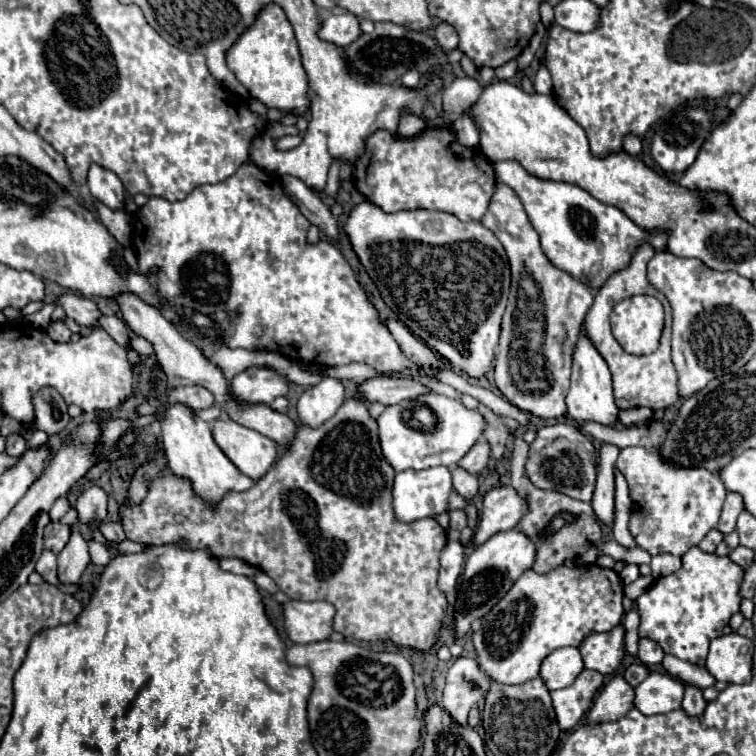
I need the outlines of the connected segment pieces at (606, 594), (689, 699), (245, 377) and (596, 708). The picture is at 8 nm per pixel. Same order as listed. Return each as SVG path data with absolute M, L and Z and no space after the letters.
M560 565L546 575L538 575L532 569L520 575L504 599L482 619L482 629L472 635L480 667L498 683L520 685L538 675L540 663L546 655L560 647L580 647L588 633L608 633L622 621L622 581L614 569L602 569L598 565L566 567Z
M686 685L682 709L684 709L690 717L694 717L694 719L702 717L704 709L706 709L706 701L704 701L704 697L702 697L702 691L696 689L696 687L692 687L692 685Z
M246 369L238 373L234 379L230 379L232 385L232 397L236 401L244 401L244 405L256 405L256 403L272 403L276 397L286 395L286 379L274 373L272 369Z
M616 673L610 683L598 693L594 705L586 717L588 725L612 723L624 717L634 707L634 689L624 681L622 673Z

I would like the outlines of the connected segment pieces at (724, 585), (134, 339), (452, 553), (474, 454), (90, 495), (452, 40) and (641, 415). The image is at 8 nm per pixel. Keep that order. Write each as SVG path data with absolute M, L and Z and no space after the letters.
M692 547L682 555L682 567L676 573L660 577L638 597L640 637L654 639L668 655L694 665L704 665L710 641L722 635L730 617L740 611L742 579L744 569L728 557L716 557Z
M133 335L130 340L130 344L140 355L146 355L146 357L154 357L154 349L152 349L152 345L148 343L147 340L145 340L142 337Z
M448 541L440 555L440 577L438 577L440 591L448 593L456 587L462 565L464 565L464 545L460 541Z
M482 439L482 441L478 441L478 443L458 461L458 467L466 469L466 471L472 473L472 475L478 475L478 473L486 467L488 459L490 459L490 447L488 447L488 443Z
M92 485L90 489L86 489L80 497L78 497L78 503L76 503L76 509L78 509L78 517L84 525L88 527L98 527L104 519L106 519L106 505L108 505L108 497L106 493L98 487L98 485Z
M440 23L440 25L436 25L436 29L434 29L434 37L436 37L436 41L442 45L442 49L446 49L446 51L456 49L456 45L458 45L458 35L456 35L454 27L448 25L448 23Z
M632 407L632 409L626 409L626 411L620 411L618 413L618 419L624 427L630 427L630 425L638 425L638 423L644 423L648 419L652 419L652 409L648 407Z

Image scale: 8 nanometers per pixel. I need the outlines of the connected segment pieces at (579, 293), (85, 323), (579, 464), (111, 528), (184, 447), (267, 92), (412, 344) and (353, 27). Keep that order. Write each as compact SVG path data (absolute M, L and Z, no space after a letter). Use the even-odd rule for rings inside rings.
M504 183L496 185L496 193L490 199L490 207L486 215L482 217L482 223L494 231L494 235L500 239L504 245L510 267L512 267L512 291L508 299L508 307L502 317L502 333L500 333L500 343L496 351L496 387L500 393L518 409L540 417L540 419L560 419L566 413L566 393L570 387L570 369L572 369L572 349L576 349L576 337L580 337L582 321L586 317L586 311L590 309L594 301L594 293L588 285L572 279L566 271L556 269L542 253L540 249L540 239L534 227L530 225L526 211L514 193ZM532 309L542 309L546 317L546 343L544 343L544 353L546 353L546 367L554 377L554 385L546 389L546 395L542 393L524 393L518 389L510 375L510 341L512 341L512 329L514 329L514 317L518 317L518 311L532 311Z
M62 295L58 303L64 307L66 315L74 319L80 327L96 327L96 317L100 317L100 309L94 301L76 297L76 295Z
M568 421L538 429L536 439L530 443L530 457L526 465L526 477L538 489L552 489L572 499L590 501L596 483L596 449L592 441L580 433L580 429Z
M102 523L102 525L100 525L100 531L102 531L102 535L104 535L108 541L112 541L112 543L122 543L122 541L126 541L124 529L122 529L120 523Z
M184 405L166 407L166 419L162 421L162 445L170 471L176 477L184 477L192 485L196 497L208 501L208 505L216 505L216 501L220 501L224 493L246 491L254 485L254 481L242 475L236 465L224 455L224 451L216 445L210 425L194 417L192 409Z
M268 3L260 9L254 23L226 51L226 65L236 75L236 79L250 91L250 95L262 101L266 107L276 107L296 115L308 109L308 79L300 61L298 41L280 5Z
M386 321L386 327L390 329L390 333L394 335L394 339L400 343L402 351L418 365L438 365L442 367L440 359L432 353L432 349L416 335L410 333L410 329L406 325L402 325L400 321Z
M348 13L348 15L330 15L328 19L322 21L320 29L318 29L318 37L322 41L330 41L336 47L348 47L352 41L358 39L360 35L360 27L358 27L358 19Z

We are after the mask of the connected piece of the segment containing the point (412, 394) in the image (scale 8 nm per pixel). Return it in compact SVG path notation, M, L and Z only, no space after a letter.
M376 377L366 379L358 385L358 395L364 397L368 403L382 403L382 405L396 405L404 399L416 399L422 393L430 393L422 383L410 379L388 379Z

